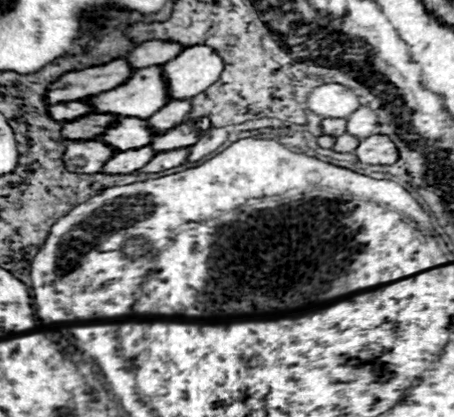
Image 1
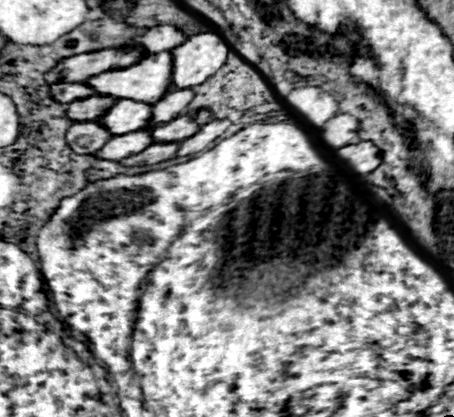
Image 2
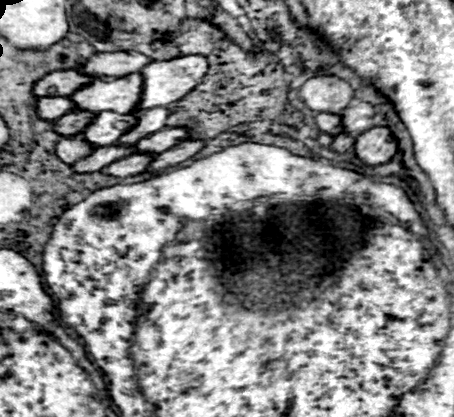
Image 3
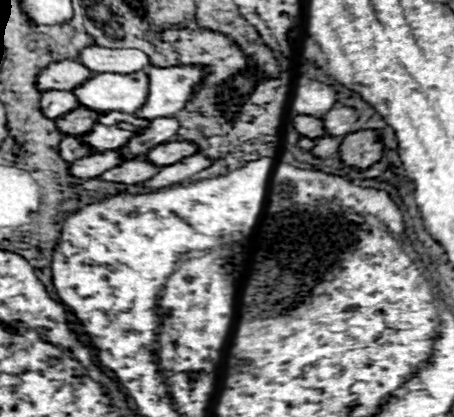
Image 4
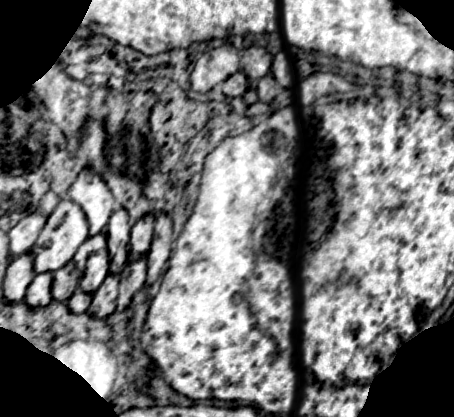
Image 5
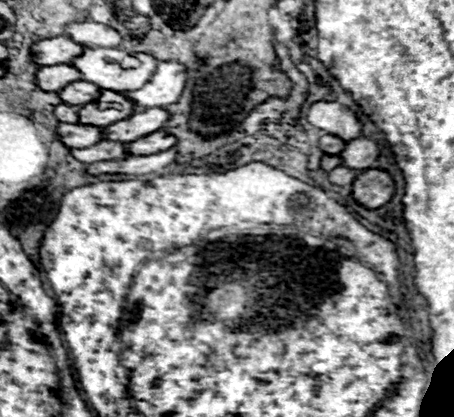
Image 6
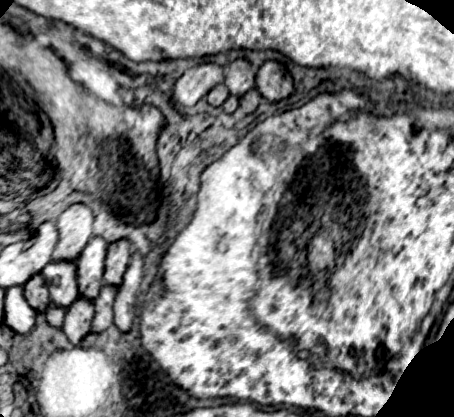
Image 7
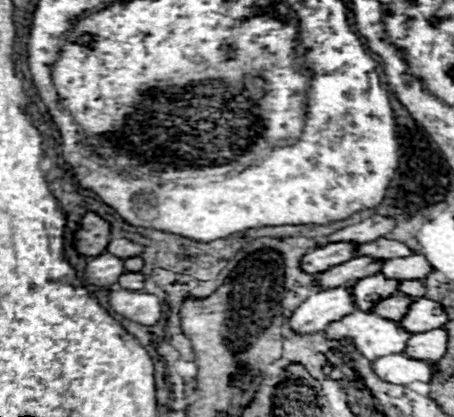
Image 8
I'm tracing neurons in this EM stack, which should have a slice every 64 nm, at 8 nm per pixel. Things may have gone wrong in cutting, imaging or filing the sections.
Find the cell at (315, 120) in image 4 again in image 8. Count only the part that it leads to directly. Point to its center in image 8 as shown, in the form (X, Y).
(135, 280)

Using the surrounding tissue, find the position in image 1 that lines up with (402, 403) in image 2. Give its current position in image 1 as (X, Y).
(366, 393)

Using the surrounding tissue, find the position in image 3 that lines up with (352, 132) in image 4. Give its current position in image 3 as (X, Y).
(365, 131)

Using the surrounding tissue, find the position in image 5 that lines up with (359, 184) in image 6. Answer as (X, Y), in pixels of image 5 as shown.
(283, 82)

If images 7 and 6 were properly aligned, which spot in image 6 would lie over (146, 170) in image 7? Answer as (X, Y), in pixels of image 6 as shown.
(235, 116)

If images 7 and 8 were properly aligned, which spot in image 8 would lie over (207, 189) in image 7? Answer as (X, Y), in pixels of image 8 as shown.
(214, 238)

